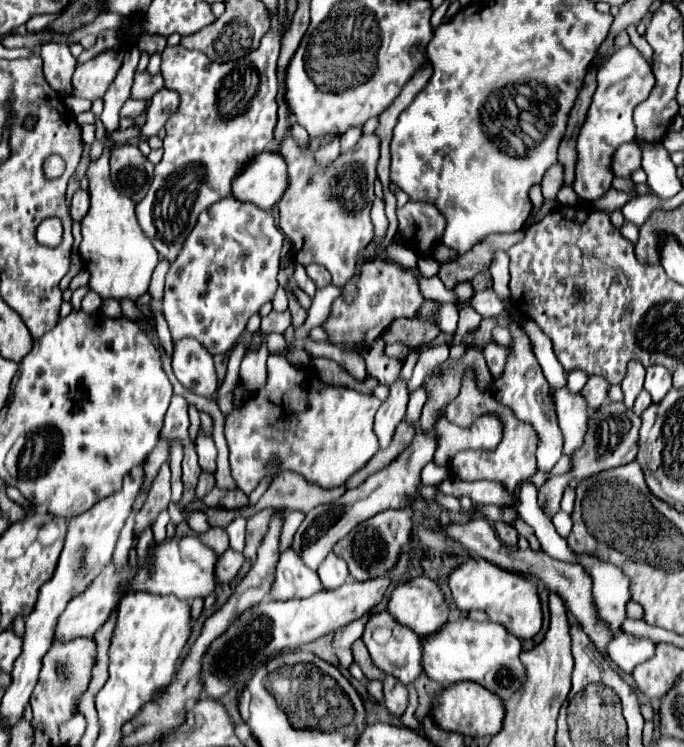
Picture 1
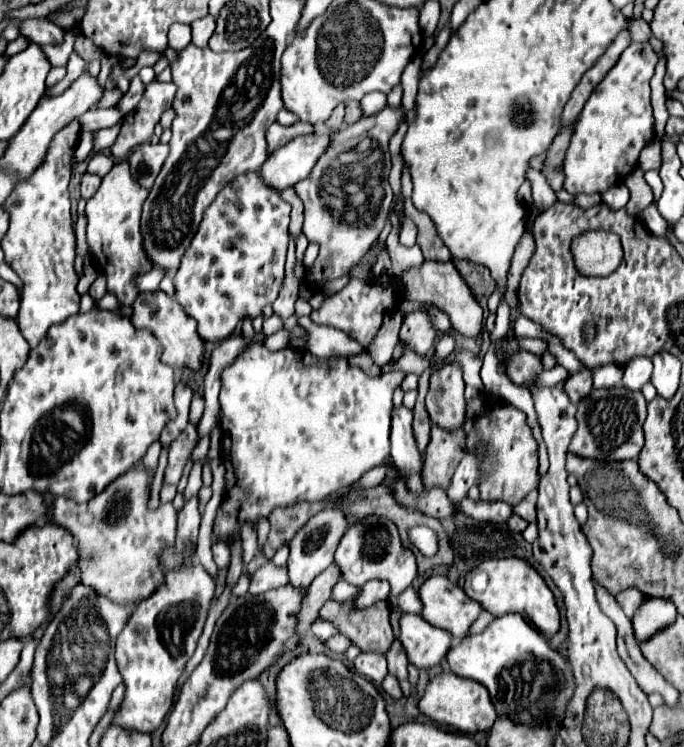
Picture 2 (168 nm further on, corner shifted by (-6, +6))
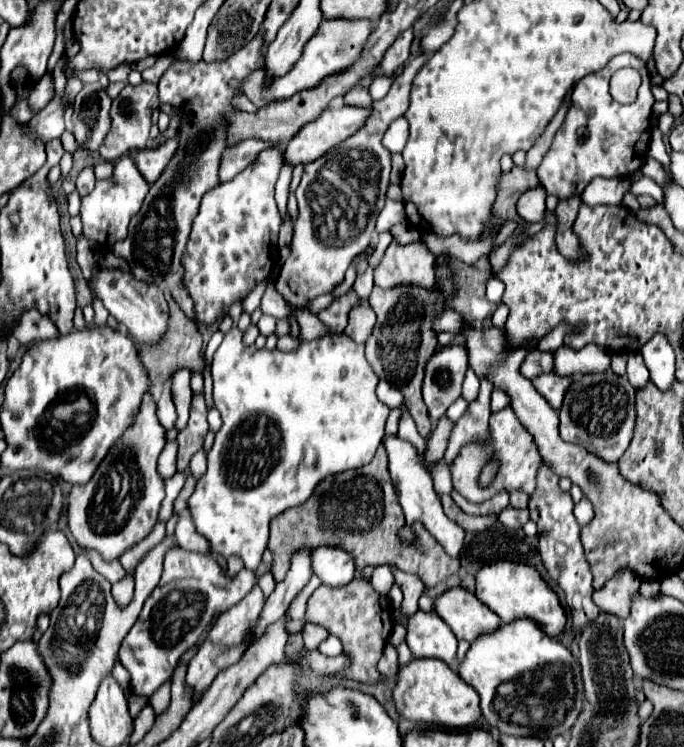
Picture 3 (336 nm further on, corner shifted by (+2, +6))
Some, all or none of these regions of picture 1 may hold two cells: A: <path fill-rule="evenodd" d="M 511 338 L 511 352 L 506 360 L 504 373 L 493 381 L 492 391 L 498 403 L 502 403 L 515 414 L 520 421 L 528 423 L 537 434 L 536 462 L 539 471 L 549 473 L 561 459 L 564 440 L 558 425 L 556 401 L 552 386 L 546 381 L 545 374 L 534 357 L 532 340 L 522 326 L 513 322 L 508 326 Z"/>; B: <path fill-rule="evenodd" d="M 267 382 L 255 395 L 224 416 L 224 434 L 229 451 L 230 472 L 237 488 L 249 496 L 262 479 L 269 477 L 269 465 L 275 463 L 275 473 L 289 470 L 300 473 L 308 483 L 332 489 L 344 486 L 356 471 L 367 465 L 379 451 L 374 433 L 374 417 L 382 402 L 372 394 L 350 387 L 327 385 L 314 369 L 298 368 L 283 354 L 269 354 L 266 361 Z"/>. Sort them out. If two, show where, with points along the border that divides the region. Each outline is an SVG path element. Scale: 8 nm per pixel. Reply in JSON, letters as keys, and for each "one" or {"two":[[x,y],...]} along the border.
{"A":"one","B":"one"}

